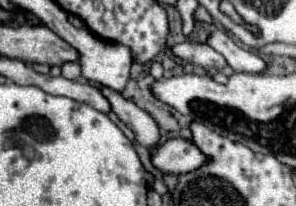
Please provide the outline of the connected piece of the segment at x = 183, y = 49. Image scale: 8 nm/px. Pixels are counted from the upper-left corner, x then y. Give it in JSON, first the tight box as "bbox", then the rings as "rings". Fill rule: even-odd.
{"bbox":[172,42,226,70],"rings":[[[182,42],[172,46],[172,54],[184,62],[190,64],[198,64],[204,68],[212,68],[212,70],[222,70],[226,68],[226,60],[222,54],[218,54],[216,50],[212,50],[208,44],[194,44],[194,42]]]}

